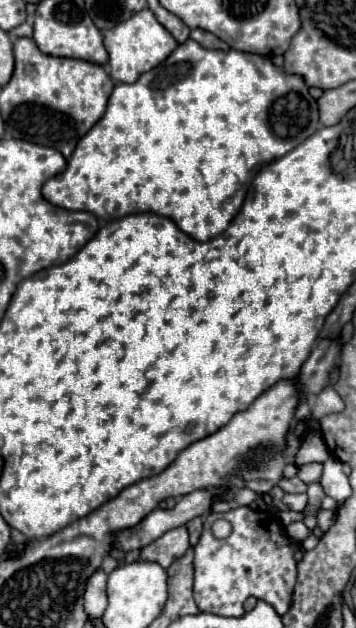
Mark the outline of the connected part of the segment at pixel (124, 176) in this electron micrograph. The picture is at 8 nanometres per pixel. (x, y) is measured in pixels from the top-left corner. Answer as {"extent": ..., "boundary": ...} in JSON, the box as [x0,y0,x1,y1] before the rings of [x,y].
{"extent":[43,40,319,242],"boundary":[[[187,40],[185,44],[177,46],[177,50],[171,52],[171,56],[163,64],[141,74],[137,82],[115,86],[115,90],[109,96],[107,110],[105,110],[103,118],[77,142],[71,158],[67,160],[67,168],[61,174],[57,174],[55,178],[45,182],[43,198],[63,210],[71,210],[71,212],[85,212],[87,210],[105,222],[125,218],[133,212],[153,212],[153,214],[171,218],[193,240],[205,242],[205,240],[219,236],[229,226],[233,216],[239,212],[239,208],[245,200],[245,194],[247,194],[247,184],[255,174],[255,162],[257,162],[257,170],[259,170],[263,164],[273,162],[273,160],[285,156],[287,152],[291,152],[295,146],[301,144],[301,140],[307,140],[317,130],[319,130],[317,102],[315,102],[315,98],[311,98],[309,88],[305,86],[305,82],[299,76],[291,76],[291,74],[285,74],[283,70],[275,68],[271,64],[271,58],[267,58],[267,56],[247,54],[247,52],[239,52],[239,50],[229,50],[229,52],[205,50],[195,40]]]}

